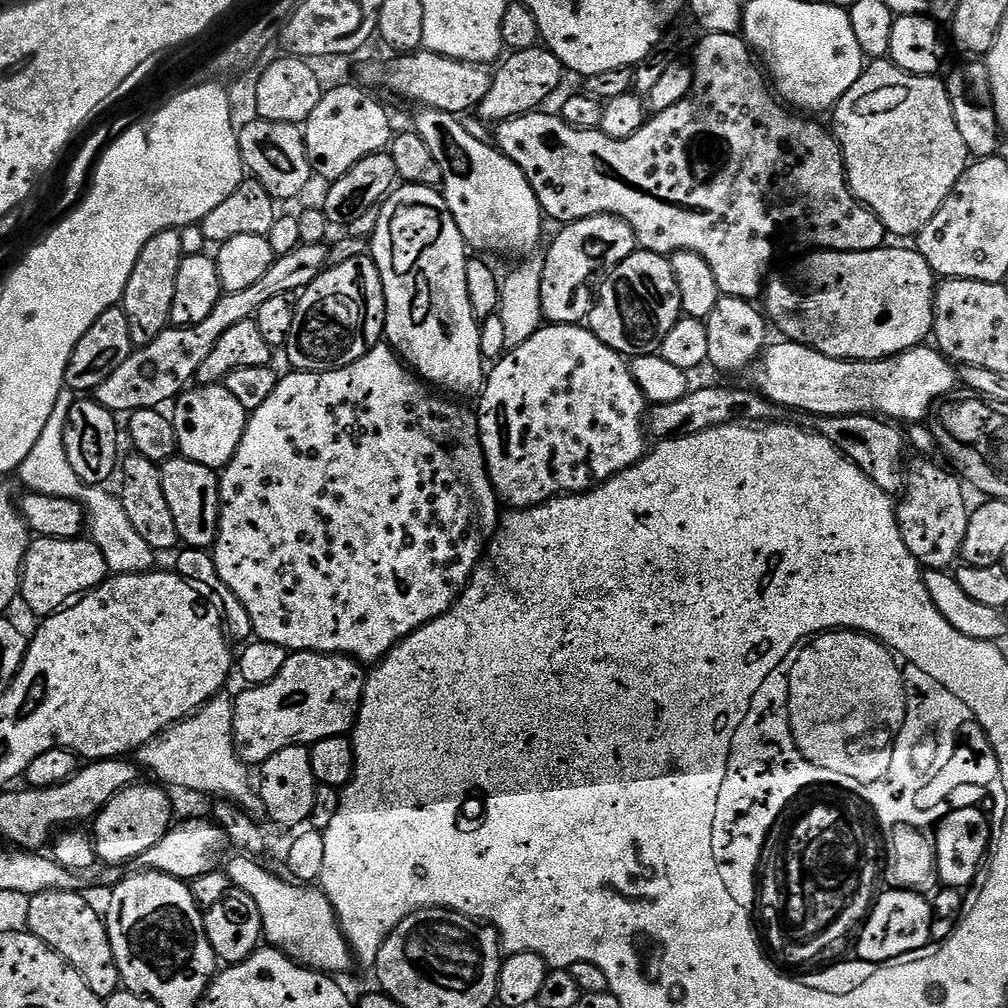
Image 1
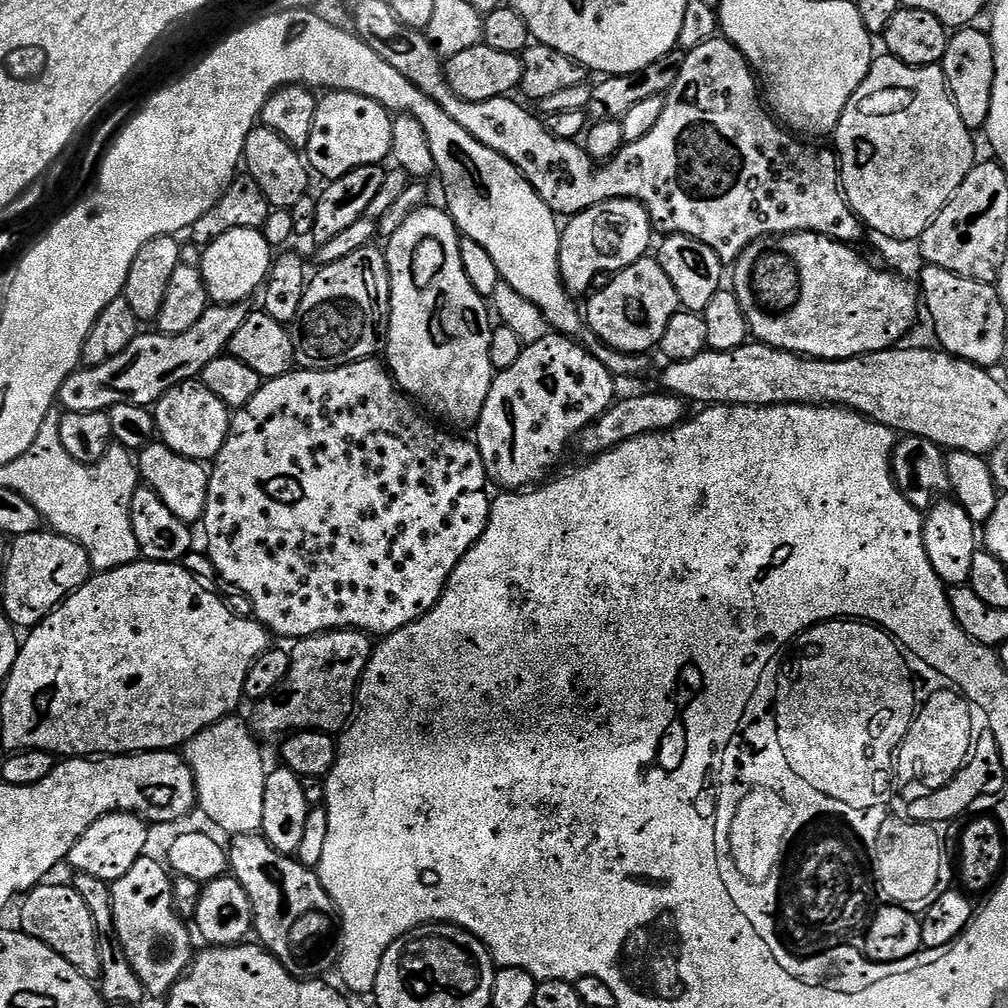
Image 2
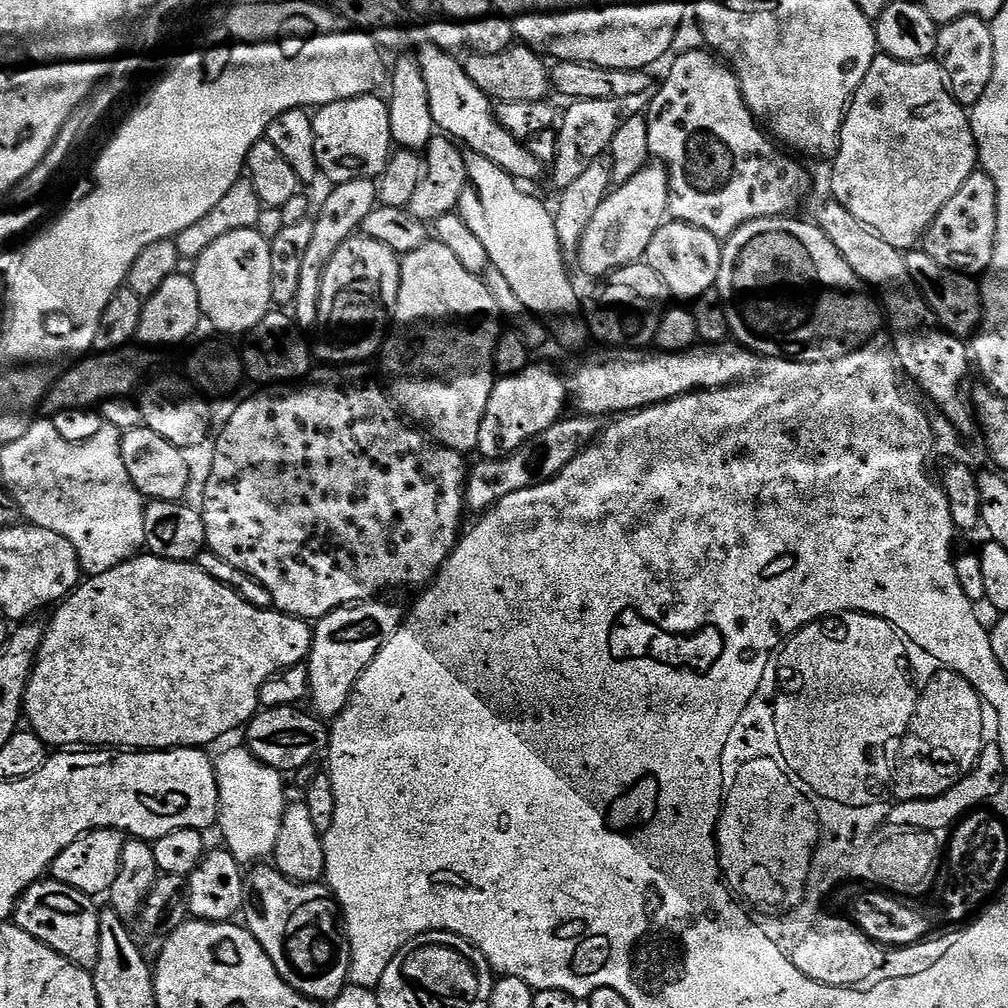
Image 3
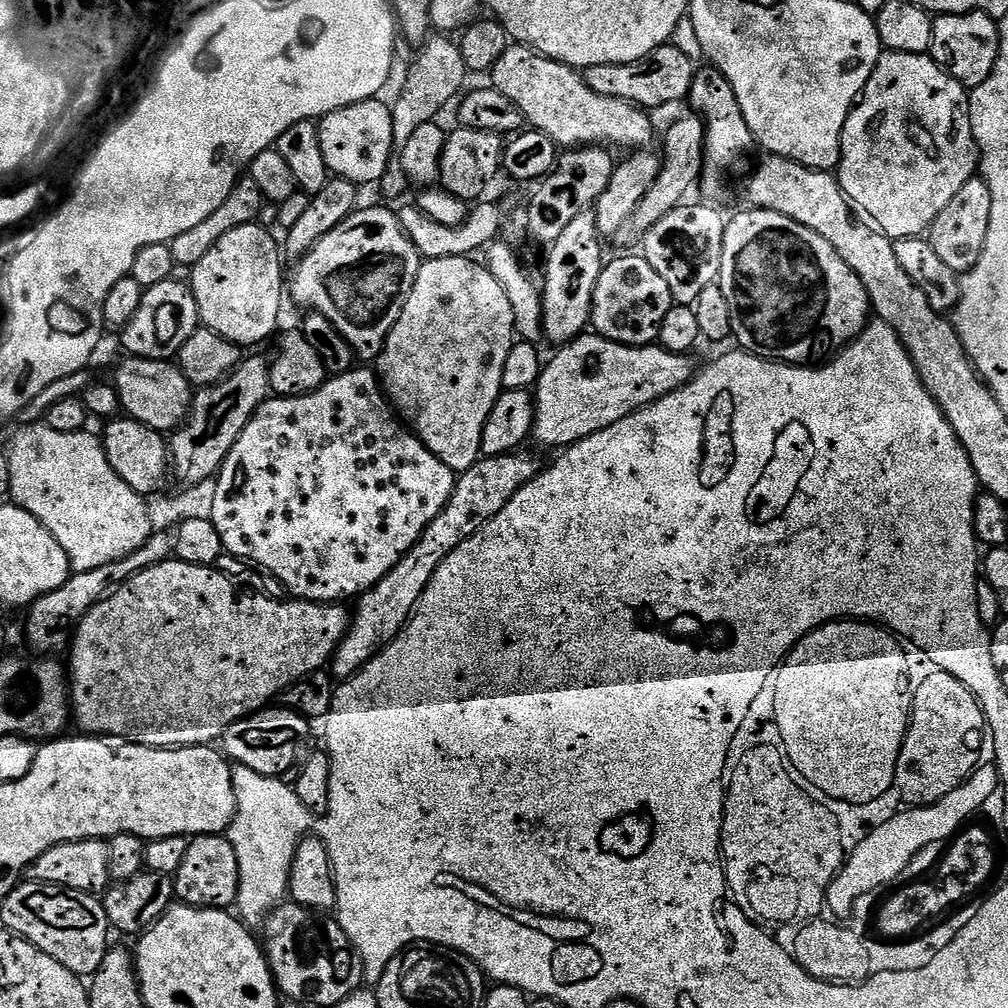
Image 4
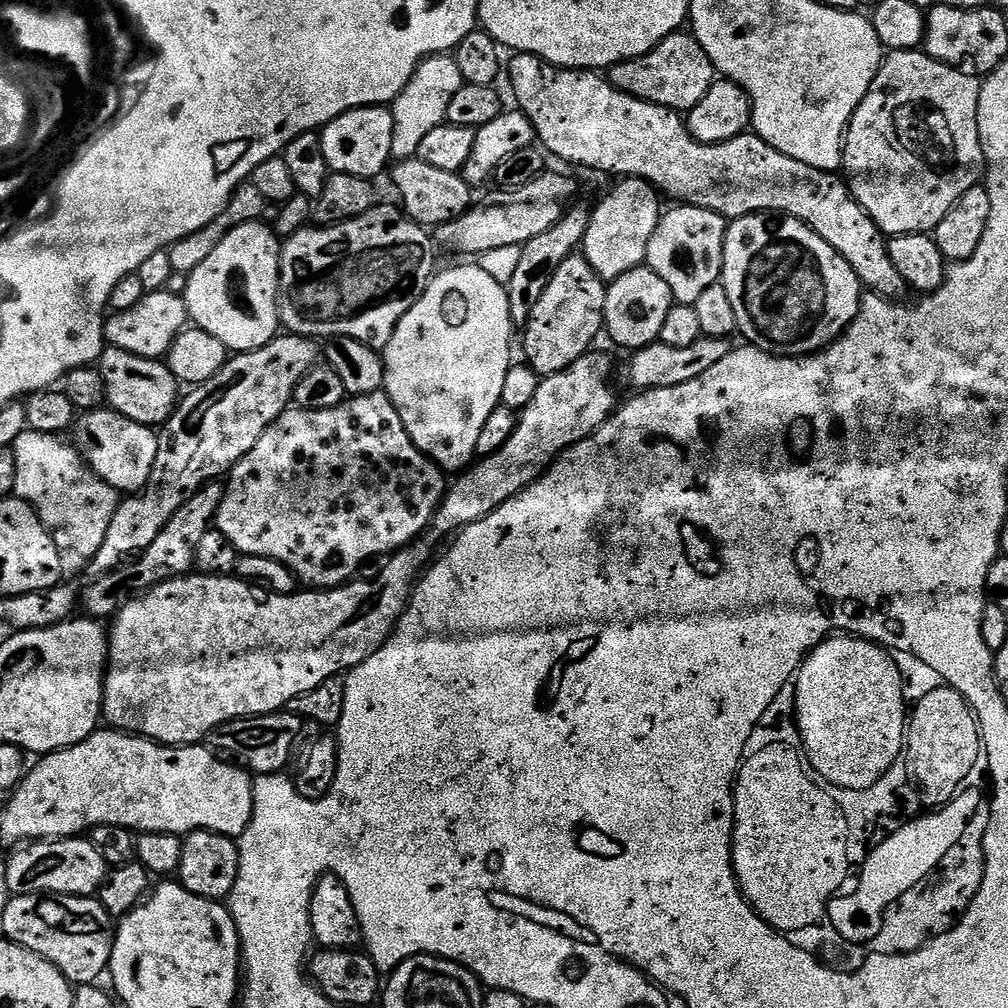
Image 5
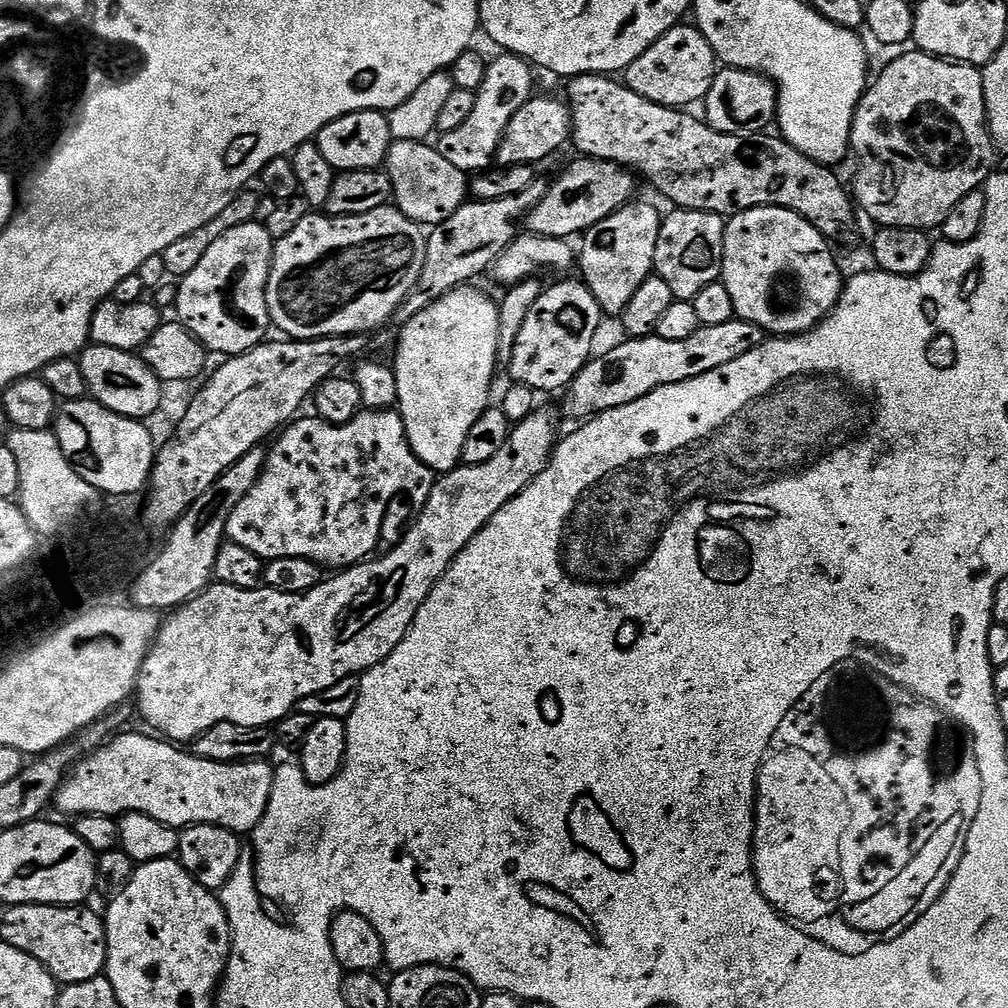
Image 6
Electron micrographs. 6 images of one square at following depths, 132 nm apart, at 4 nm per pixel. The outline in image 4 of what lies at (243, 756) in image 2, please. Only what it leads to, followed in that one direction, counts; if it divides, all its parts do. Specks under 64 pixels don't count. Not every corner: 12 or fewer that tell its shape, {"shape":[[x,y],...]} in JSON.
{"shape":[[233,767],[239,919],[289,895],[314,820],[283,779]]}

